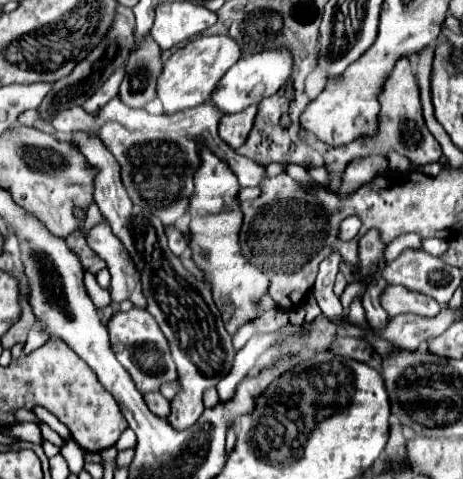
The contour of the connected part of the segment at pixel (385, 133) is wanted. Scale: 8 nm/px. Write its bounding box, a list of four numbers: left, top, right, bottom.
[325,58,443,176]

